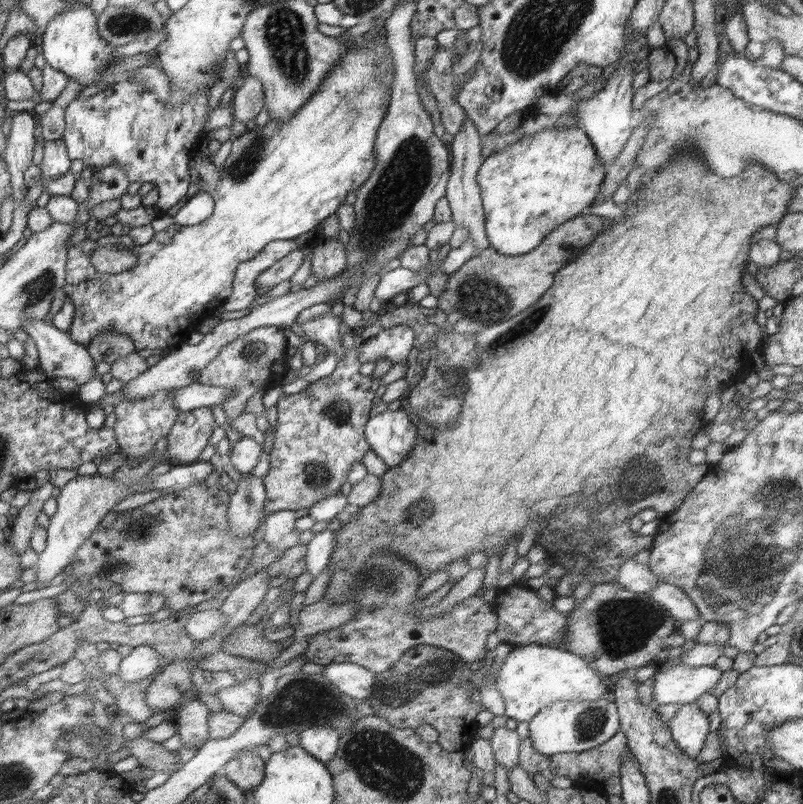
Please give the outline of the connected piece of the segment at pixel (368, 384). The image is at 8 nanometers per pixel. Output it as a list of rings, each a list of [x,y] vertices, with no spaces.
[[[398,325],[382,330],[360,346],[348,349],[328,378],[310,384],[297,394],[280,396],[270,466],[268,474],[262,477],[267,494],[266,517],[282,510],[310,509],[327,496],[340,492],[351,468],[370,450],[365,425],[371,418],[376,391],[381,385],[371,375],[361,374],[360,367],[364,362],[375,364],[379,358],[387,358],[393,364],[403,362],[413,349],[414,338],[414,329],[409,326]]]

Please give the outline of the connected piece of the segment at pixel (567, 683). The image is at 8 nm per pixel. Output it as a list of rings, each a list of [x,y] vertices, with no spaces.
[[[544,644],[514,647],[498,672],[495,686],[505,704],[506,716],[517,722],[529,722],[543,708],[555,702],[598,700],[609,694],[602,678],[580,656]]]

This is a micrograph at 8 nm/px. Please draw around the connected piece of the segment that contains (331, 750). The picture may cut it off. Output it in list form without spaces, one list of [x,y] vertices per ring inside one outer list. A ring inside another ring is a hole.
[[[313,724],[299,734],[300,745],[306,752],[328,765],[339,749],[341,734],[331,726]]]

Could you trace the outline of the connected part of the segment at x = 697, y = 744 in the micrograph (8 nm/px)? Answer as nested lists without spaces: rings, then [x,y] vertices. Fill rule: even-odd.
[[[696,702],[679,705],[679,708],[676,716],[668,722],[673,739],[683,754],[697,759],[710,732],[709,717],[698,709]]]

